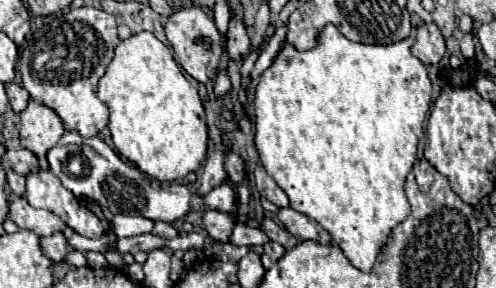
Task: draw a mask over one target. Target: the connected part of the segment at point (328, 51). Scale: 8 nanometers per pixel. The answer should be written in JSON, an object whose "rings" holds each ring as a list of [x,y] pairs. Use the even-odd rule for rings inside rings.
{"rings":[[[328,25],[320,37],[318,45],[310,51],[296,51],[294,47],[282,47],[274,59],[274,63],[262,73],[260,83],[254,93],[254,115],[256,115],[256,149],[260,153],[260,161],[266,169],[266,173],[276,181],[276,185],[288,195],[290,207],[294,211],[300,211],[302,215],[318,221],[332,237],[336,245],[344,251],[344,255],[350,259],[350,263],[360,269],[360,271],[370,271],[376,263],[378,253],[386,245],[390,231],[402,223],[410,215],[410,203],[404,193],[404,181],[406,175],[410,173],[414,161],[416,161],[416,151],[418,143],[425,136],[423,123],[430,110],[432,103],[432,83],[428,79],[426,67],[410,53],[414,45],[414,33],[398,43],[392,45],[362,45],[362,43],[352,43],[334,25]]]}

